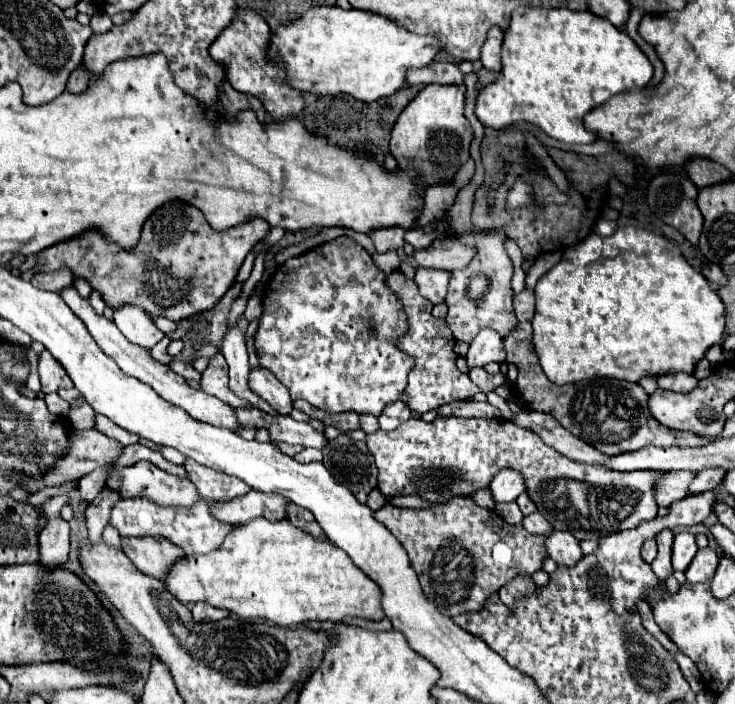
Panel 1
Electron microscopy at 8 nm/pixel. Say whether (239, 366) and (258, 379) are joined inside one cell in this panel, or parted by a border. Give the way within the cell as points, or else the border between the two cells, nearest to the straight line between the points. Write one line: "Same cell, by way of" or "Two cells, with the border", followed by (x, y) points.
Two cells, with the border (251, 368), (247, 380), (250, 389), (256, 395), (258, 395), (258, 397), (264, 399), (266, 403), (269, 403), (276, 411), (278, 411), (278, 414)

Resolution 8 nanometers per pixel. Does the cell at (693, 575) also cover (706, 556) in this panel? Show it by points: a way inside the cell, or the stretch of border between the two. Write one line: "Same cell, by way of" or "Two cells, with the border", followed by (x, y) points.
Same cell, by way of (697, 565)

